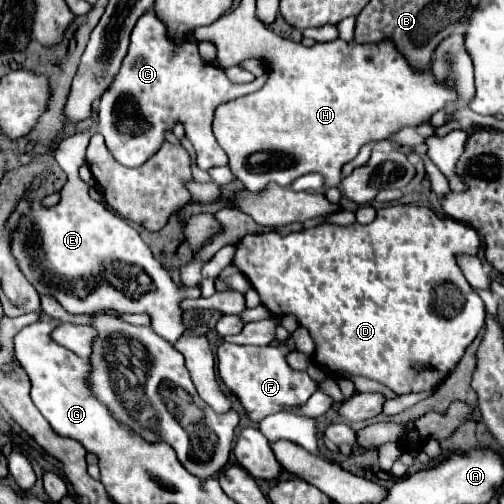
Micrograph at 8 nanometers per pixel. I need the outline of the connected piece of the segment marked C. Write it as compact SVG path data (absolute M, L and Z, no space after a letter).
M147 10L131 32L129 52L113 86L101 96L97 132L103 134L105 146L117 162L135 168L159 150L163 142L163 130L173 128L175 120L183 120L185 134L197 152L197 166L201 170L227 166L227 154L211 132L213 112L219 104L257 92L267 82L267 76L269 72L265 70L263 76L249 84L231 84L221 68L209 66L201 60L193 40L175 44L165 34L155 10Z

